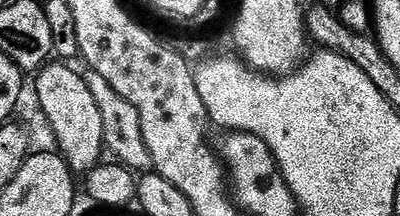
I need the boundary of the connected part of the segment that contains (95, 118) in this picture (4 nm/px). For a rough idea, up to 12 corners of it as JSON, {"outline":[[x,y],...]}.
{"outline":[[48,63],[36,101],[76,175],[106,153],[83,72]]}

